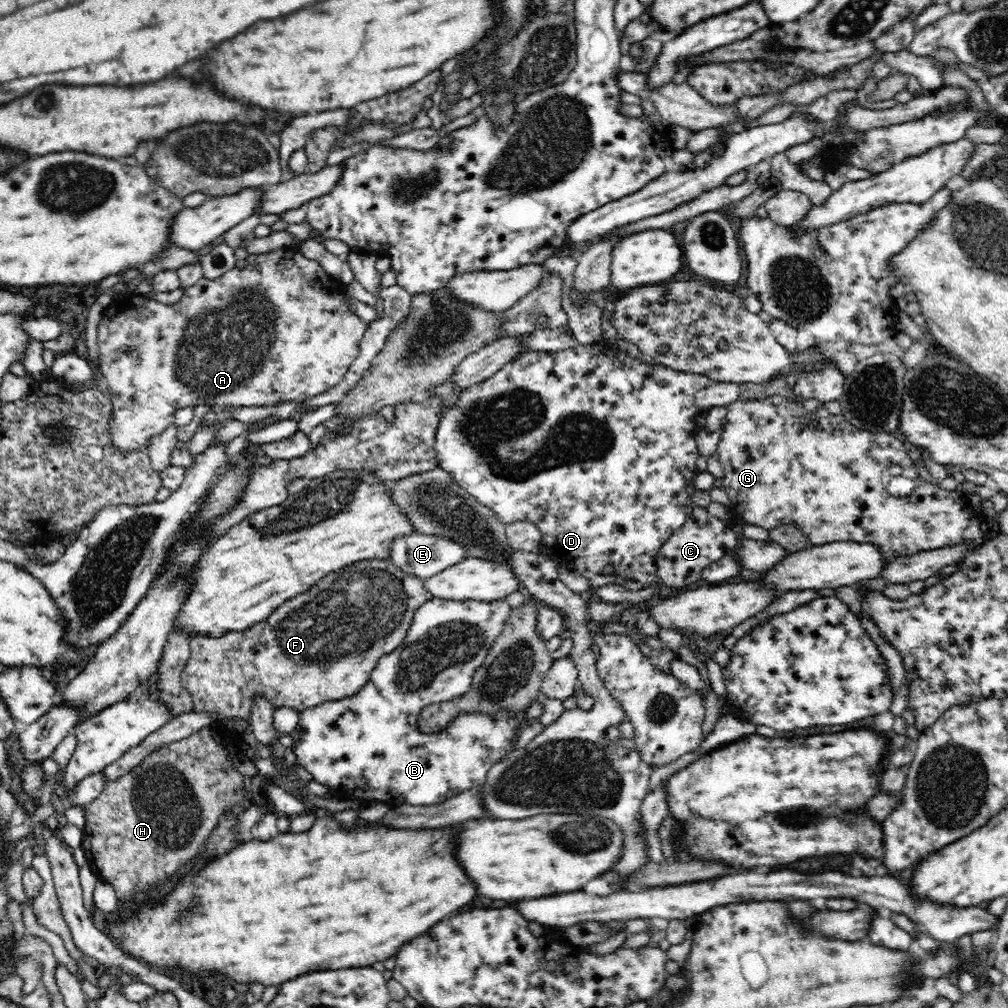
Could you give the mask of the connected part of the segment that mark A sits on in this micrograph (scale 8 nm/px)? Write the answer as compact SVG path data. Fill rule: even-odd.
M284 247L267 253L250 254L244 260L237 260L235 267L216 280L202 277L196 284L184 289L184 296L178 304L161 304L143 296L142 294L123 295L112 300L114 304L108 306L101 314L98 322L97 356L99 365L94 366L99 376L106 377L110 403L112 403L112 418L108 422L112 445L124 454L134 454L140 450L146 451L152 438L161 434L170 424L175 422L175 413L178 408L188 404L210 404L213 409L231 406L272 406L282 400L302 402L312 396L326 392L344 379L353 361L358 356L358 346L361 344L368 324L365 324L351 311L345 297L346 286L328 276L314 260L308 260L299 251L299 247Z

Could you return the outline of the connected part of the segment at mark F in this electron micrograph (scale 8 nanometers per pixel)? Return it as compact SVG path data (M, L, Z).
M389 558L361 560L360 562L349 564L344 568L339 568L336 572L331 572L331 574L322 578L310 590L287 600L267 619L264 619L261 623L253 624L248 630L230 630L230 632L226 632L222 636L208 636L201 632L192 632L189 635L190 658L186 662L186 666L182 668L180 684L193 698L193 711L206 712L206 710L209 710L209 712L213 712L215 714L215 726L225 730L226 725L222 723L224 718L232 718L232 716L244 718L244 720L250 718L250 712L252 712L252 701L250 700L252 700L254 694L265 696L276 709L280 708L280 706L286 706L288 708L295 708L298 712L306 710L306 708L318 706L318 704L328 702L328 700L340 700L340 698L352 696L352 694L356 694L366 684L371 672L378 664L378 659L394 652L405 641L415 610L418 610L418 607L422 606L428 598L431 598L431 596L425 590L425 580L402 571Z

